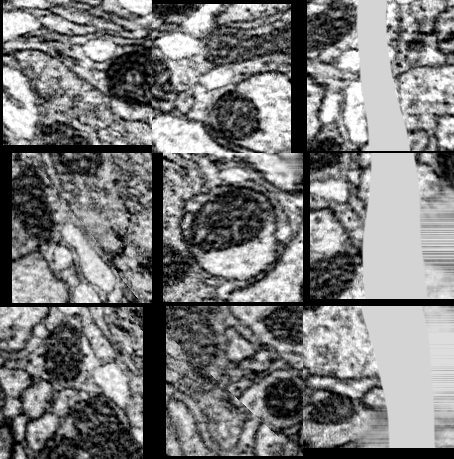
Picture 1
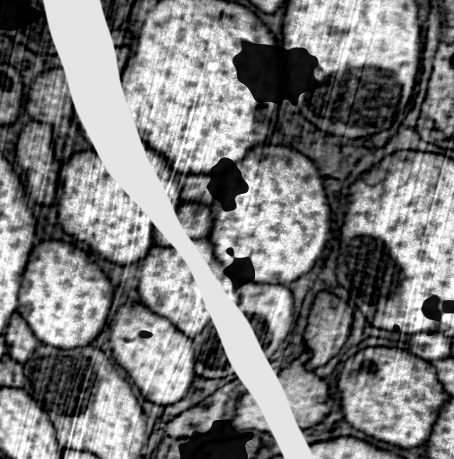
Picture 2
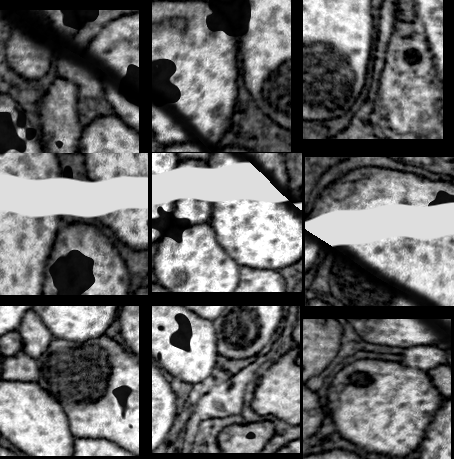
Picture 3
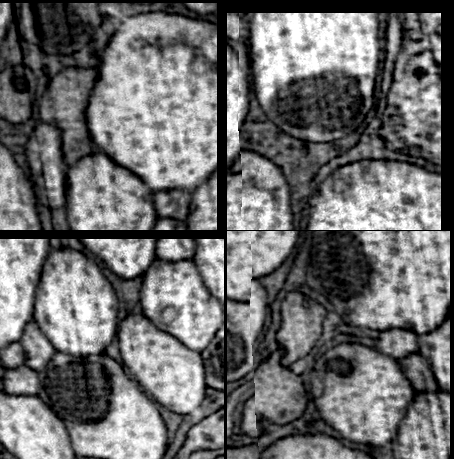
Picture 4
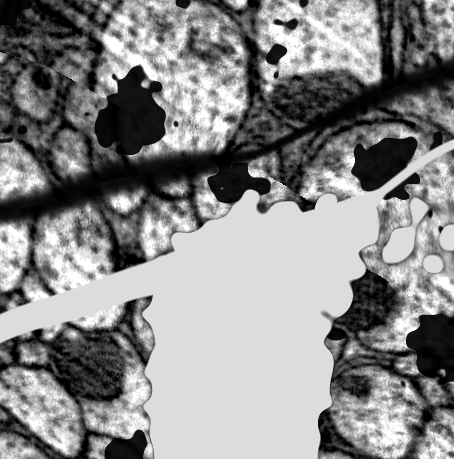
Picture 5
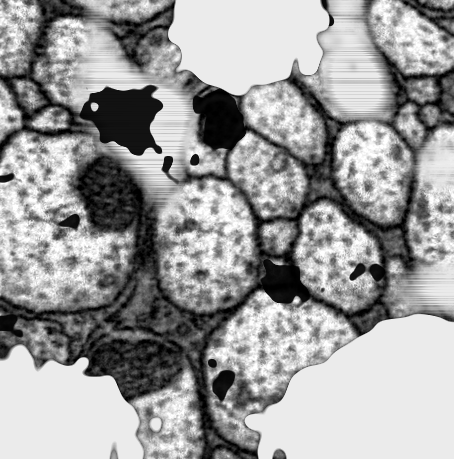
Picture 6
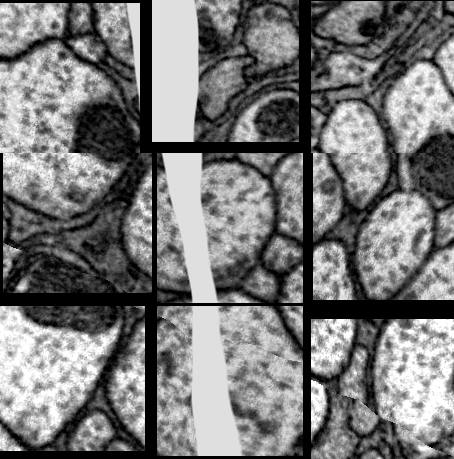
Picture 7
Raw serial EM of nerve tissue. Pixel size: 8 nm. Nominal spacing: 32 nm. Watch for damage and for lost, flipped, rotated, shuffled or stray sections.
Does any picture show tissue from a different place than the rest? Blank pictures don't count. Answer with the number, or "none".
1

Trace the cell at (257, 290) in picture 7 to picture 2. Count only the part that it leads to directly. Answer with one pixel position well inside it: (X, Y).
(194, 189)

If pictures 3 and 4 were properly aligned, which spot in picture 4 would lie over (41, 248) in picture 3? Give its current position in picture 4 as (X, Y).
(31, 272)

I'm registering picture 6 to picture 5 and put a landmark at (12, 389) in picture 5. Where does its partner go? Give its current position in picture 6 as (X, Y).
(437, 49)

